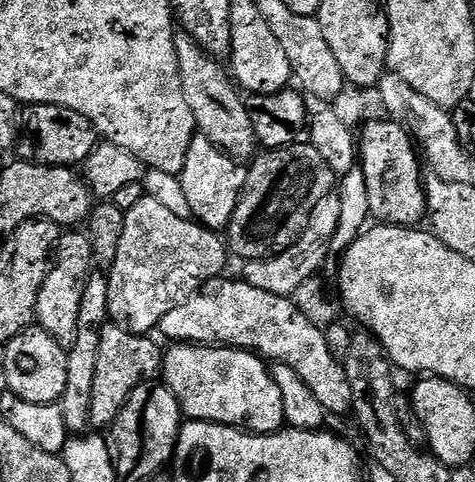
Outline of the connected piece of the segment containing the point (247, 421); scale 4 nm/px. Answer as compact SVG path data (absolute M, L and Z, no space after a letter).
M178 343L169 348L162 355L162 379L189 420L225 423L252 433L271 433L285 426L282 391L261 356L223 345Z

